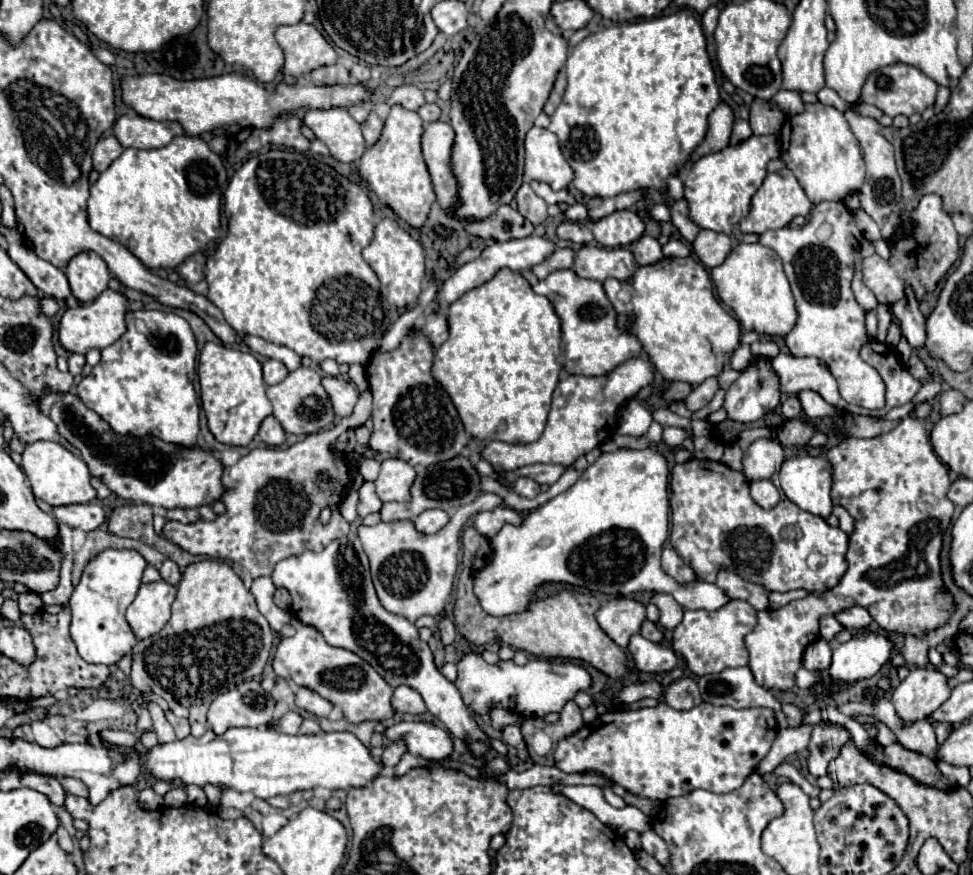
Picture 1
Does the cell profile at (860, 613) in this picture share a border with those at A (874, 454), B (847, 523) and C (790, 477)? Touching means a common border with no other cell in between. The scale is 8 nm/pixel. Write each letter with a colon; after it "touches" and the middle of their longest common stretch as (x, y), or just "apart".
A: touches (856, 605)
B: apart
C: apart

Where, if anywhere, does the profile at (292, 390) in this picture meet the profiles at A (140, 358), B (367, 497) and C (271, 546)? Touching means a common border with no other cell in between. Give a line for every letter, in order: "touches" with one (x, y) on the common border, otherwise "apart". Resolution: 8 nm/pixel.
A: apart
B: apart
C: touches (318, 431)

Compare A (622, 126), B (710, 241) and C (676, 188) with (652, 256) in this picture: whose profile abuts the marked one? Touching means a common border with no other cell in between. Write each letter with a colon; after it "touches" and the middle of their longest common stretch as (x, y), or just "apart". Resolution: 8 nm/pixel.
A: apart
B: apart
C: apart

